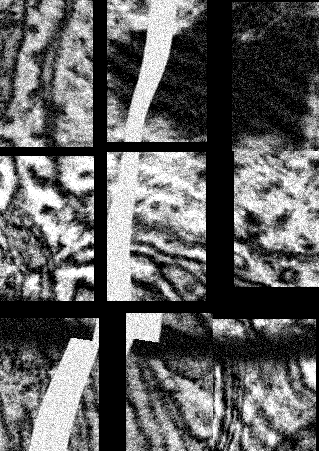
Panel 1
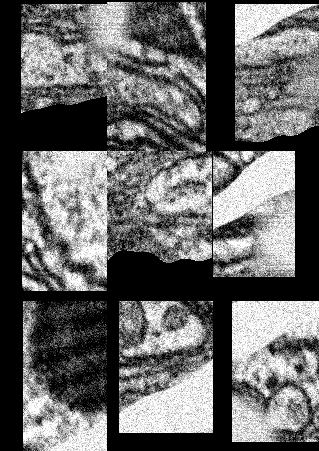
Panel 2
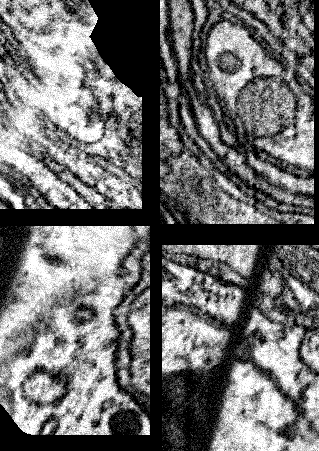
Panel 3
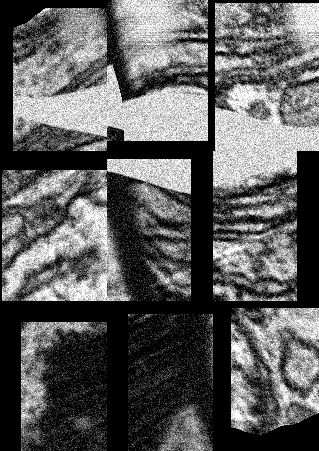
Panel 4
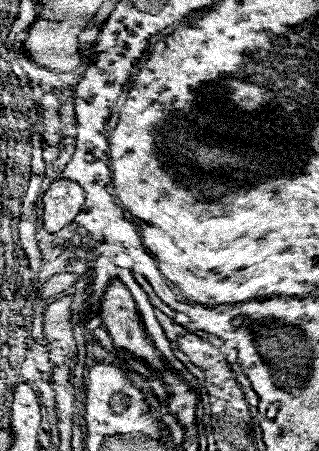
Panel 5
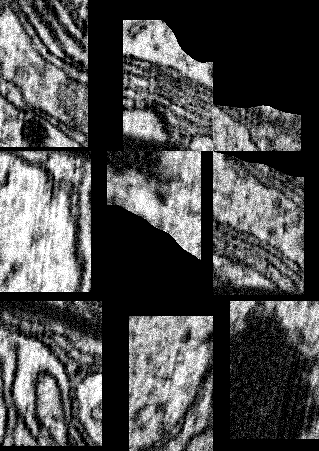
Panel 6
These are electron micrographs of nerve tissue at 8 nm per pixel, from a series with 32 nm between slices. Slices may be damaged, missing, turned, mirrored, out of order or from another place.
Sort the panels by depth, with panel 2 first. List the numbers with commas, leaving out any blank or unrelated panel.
2, 5, 3, 1, 4, 6

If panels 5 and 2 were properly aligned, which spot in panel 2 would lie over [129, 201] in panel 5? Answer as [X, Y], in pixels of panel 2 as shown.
[38, 450]

